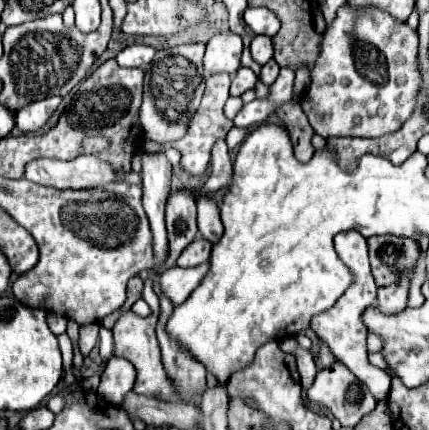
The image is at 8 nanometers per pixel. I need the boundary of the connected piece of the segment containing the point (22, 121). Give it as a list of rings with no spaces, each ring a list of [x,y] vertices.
[[[48,97],[48,99],[26,105],[22,111],[16,113],[16,127],[22,133],[40,131],[48,123],[52,113],[58,109],[60,101],[62,101],[62,97]]]

